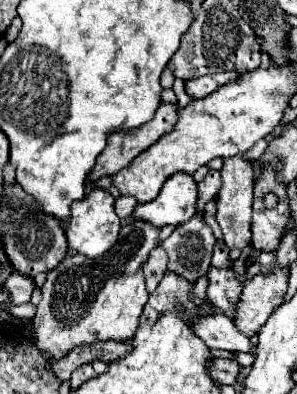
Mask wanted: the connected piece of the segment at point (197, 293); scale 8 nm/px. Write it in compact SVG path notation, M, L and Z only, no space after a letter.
M204 275L196 282L196 286L194 286L191 294L191 300L197 305L202 304L206 299L207 287L208 278L206 277L206 275Z

